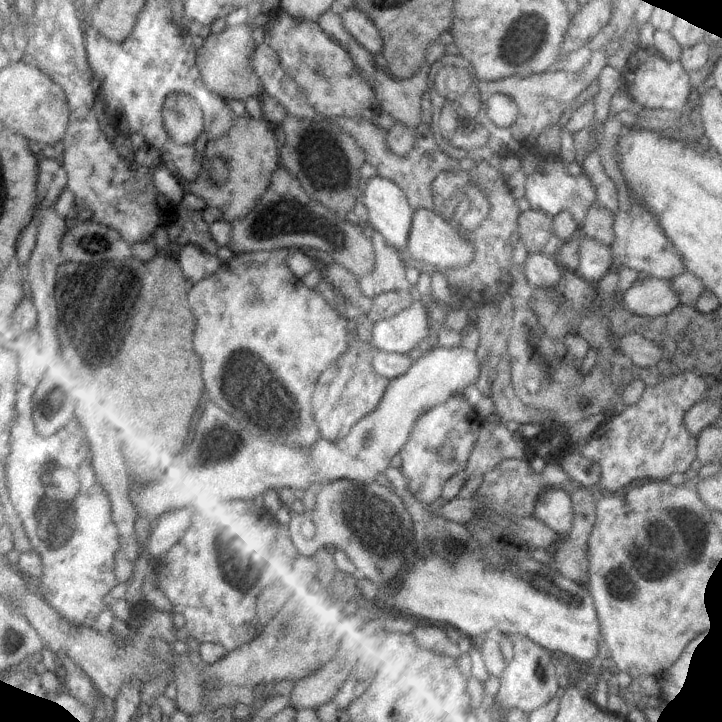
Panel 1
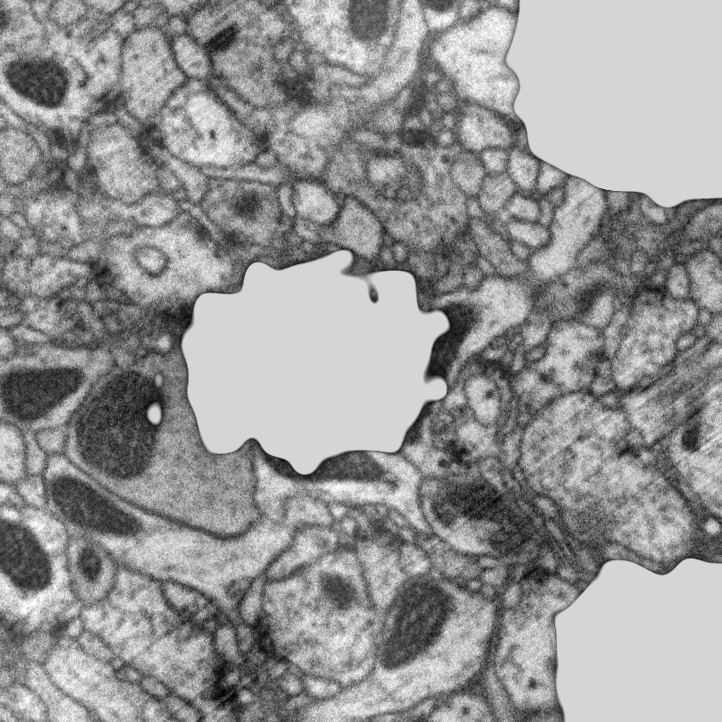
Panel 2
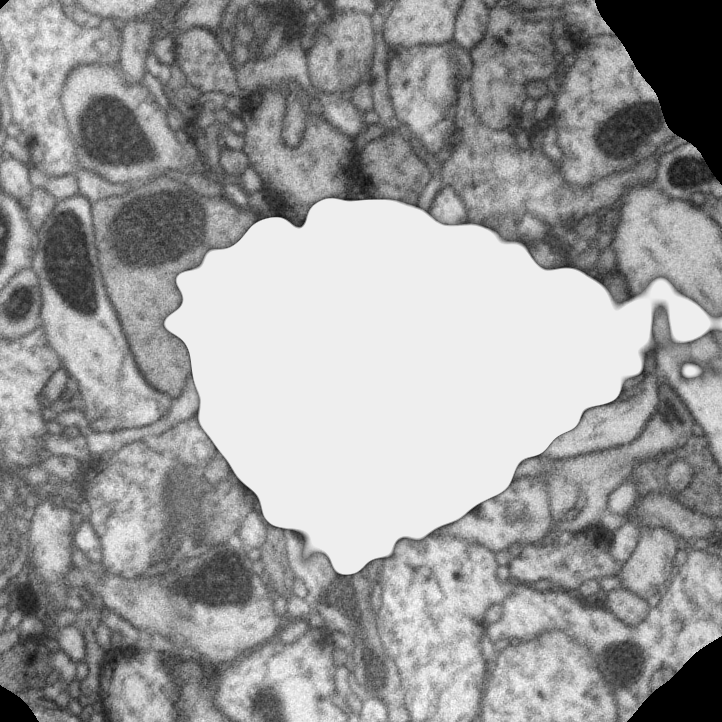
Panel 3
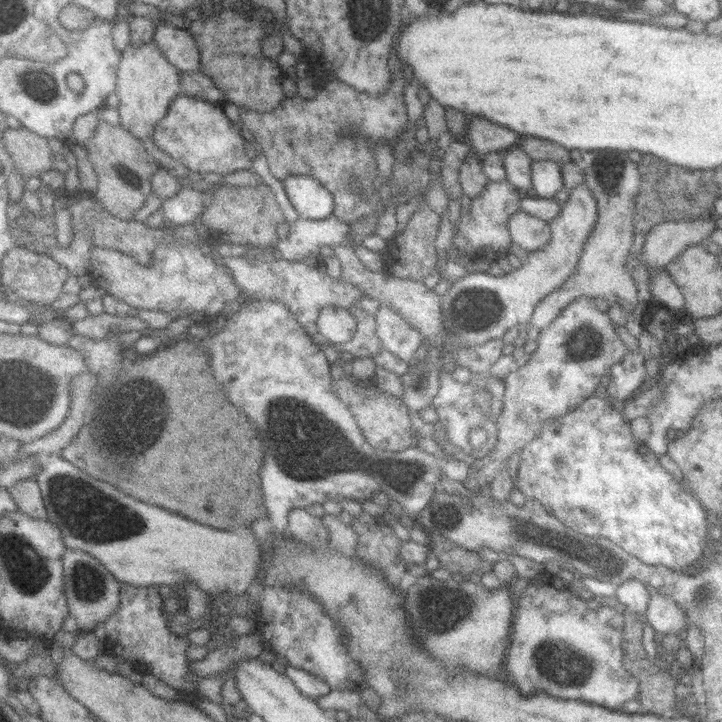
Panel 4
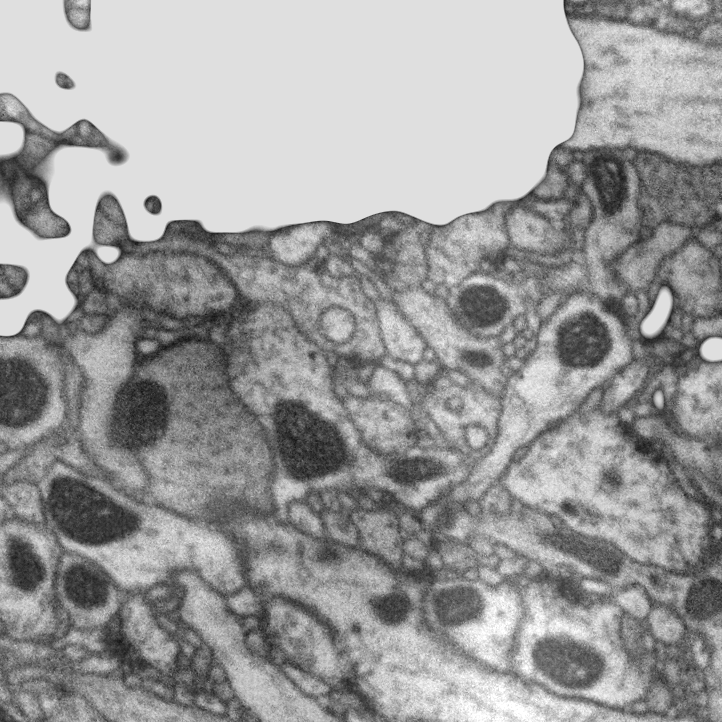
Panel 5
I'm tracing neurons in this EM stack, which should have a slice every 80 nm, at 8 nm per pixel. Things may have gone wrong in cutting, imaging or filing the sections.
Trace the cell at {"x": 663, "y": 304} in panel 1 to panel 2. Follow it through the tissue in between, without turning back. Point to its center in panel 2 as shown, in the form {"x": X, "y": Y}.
{"x": 464, "y": 323}

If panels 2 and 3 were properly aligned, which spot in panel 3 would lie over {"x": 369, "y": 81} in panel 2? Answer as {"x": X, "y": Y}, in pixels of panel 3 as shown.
{"x": 574, "y": 179}

